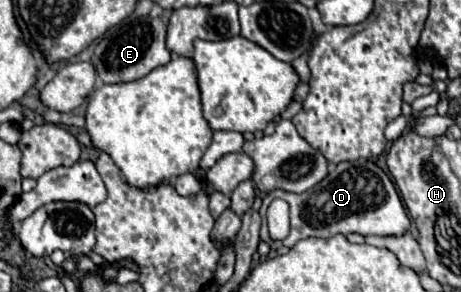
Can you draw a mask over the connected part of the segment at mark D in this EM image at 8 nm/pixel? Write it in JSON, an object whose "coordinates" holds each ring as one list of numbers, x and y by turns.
{"coordinates":[[361,159,361,161,345,161,331,169,329,177,321,181,321,185,315,185,313,189,295,195,295,193,285,193,275,189,273,193,267,193,263,197,263,205,259,209,263,217,263,227,261,227,261,239,271,247,277,249,277,243,269,239,267,235,267,221,265,221,265,211,273,199,285,199,291,207,291,233,287,239,281,241,281,245,293,247,297,241,307,239,307,237,333,237,337,233,349,235,349,233,359,233,359,235,377,235,377,237,389,237,389,235,405,235,409,233,411,221,407,217,407,211,395,191,393,181,389,175,379,169,373,161]]}

